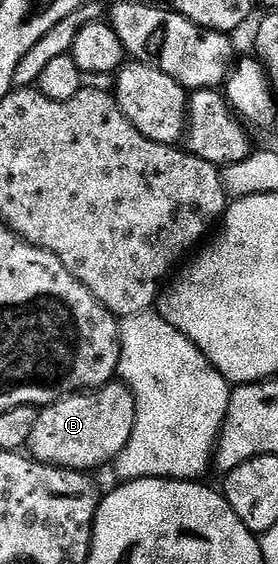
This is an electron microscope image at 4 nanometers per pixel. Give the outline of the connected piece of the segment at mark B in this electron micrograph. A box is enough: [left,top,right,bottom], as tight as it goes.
[27,379,136,471]

